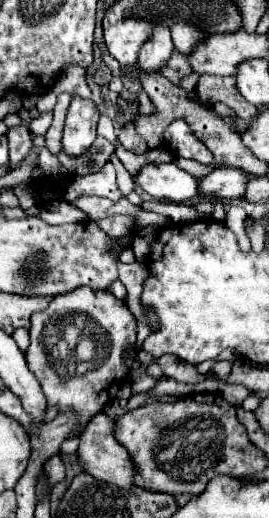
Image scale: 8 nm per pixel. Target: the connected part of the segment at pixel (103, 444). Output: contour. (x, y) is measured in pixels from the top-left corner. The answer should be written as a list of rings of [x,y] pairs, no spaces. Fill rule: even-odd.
[[[104,412],[94,416],[88,422],[86,430],[82,432],[80,448],[78,448],[78,460],[84,466],[84,472],[88,472],[90,476],[94,476],[94,478],[98,478],[102,482],[116,484],[120,488],[128,488],[128,492],[132,492],[136,468],[134,468],[134,462],[130,462],[130,454],[126,452],[126,448],[122,444],[118,444],[118,440],[114,438],[112,426],[114,426],[114,420],[108,418]]]

